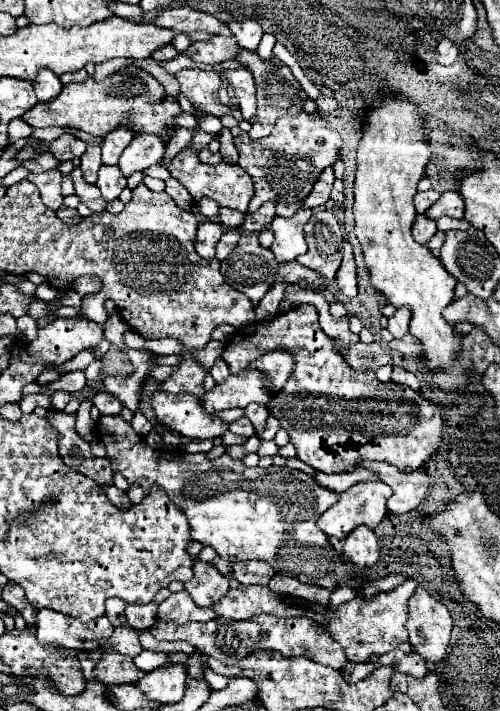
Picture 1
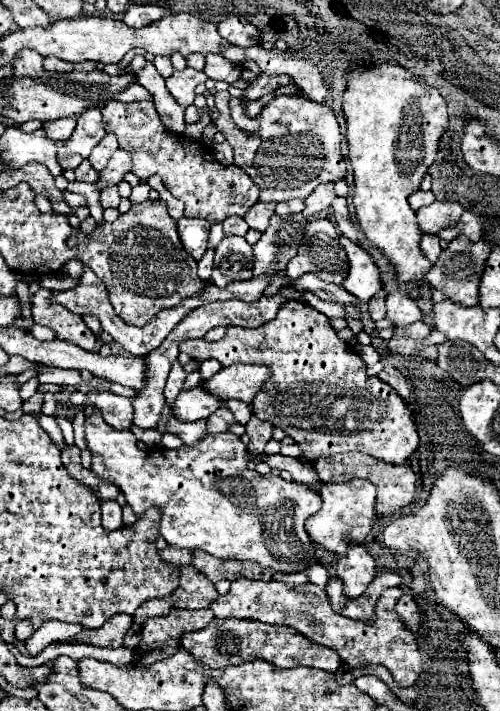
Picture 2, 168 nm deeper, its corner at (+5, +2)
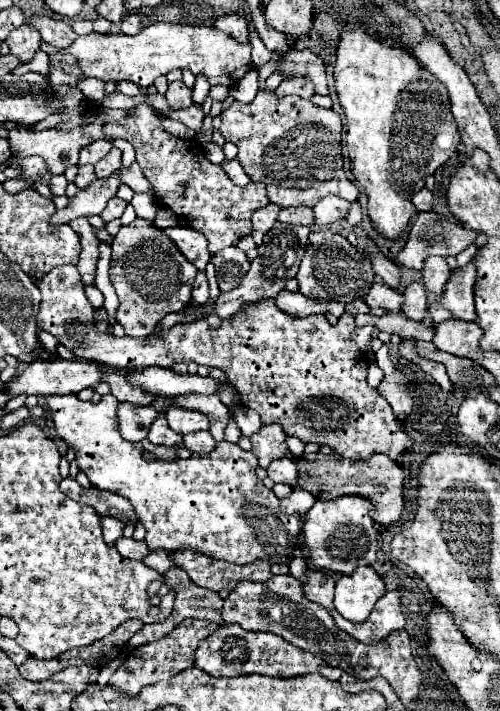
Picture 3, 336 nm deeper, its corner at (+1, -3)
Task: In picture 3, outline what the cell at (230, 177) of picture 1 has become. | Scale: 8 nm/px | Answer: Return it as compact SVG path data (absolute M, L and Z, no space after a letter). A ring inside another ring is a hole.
M148 104L132 108L132 114L120 122L106 124L104 132L106 136L132 142L132 146L136 148L136 162L142 166L142 172L150 182L156 200L176 216L184 218L190 228L202 232L208 240L210 254L216 254L226 246L234 246L242 236L250 234L252 214L258 208L270 204L266 186L262 182L250 182L244 188L234 186L222 166L216 166L206 158L200 142L182 140L168 134L162 124L156 122L154 108Z

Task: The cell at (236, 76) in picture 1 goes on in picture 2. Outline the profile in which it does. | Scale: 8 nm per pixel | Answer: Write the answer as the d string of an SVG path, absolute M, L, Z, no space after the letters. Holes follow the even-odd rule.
M258 75L256 79L248 81L248 87L244 89L244 97L248 101L258 101L260 97L272 93L278 87L288 85L288 77L286 75Z

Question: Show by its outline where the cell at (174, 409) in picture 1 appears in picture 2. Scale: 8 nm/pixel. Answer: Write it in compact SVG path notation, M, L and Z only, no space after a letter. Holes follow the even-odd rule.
M170 413L168 421L166 421L166 429L168 429L168 433L178 435L186 445L194 445L194 443L198 443L206 435L206 421L184 423L184 421L176 419L176 415Z

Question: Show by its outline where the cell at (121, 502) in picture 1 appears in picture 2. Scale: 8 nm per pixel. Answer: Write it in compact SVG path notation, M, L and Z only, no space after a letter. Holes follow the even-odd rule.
M118 501L102 503L102 525L108 531L122 527L122 507L118 505Z

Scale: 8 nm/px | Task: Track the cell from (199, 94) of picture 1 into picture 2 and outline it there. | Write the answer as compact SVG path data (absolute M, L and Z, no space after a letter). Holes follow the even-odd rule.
M182 69L182 71L174 71L168 79L166 79L166 87L172 93L172 97L176 99L178 105L188 107L194 103L194 89L198 83L204 83L208 77L204 75L204 71L196 71L196 69Z

